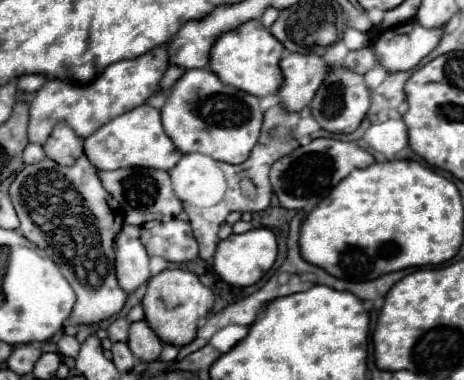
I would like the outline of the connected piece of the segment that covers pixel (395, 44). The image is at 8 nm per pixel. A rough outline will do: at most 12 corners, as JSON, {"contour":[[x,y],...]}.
{"contour":[[417,21],[385,29],[371,45],[387,73],[413,69],[443,29]]}

